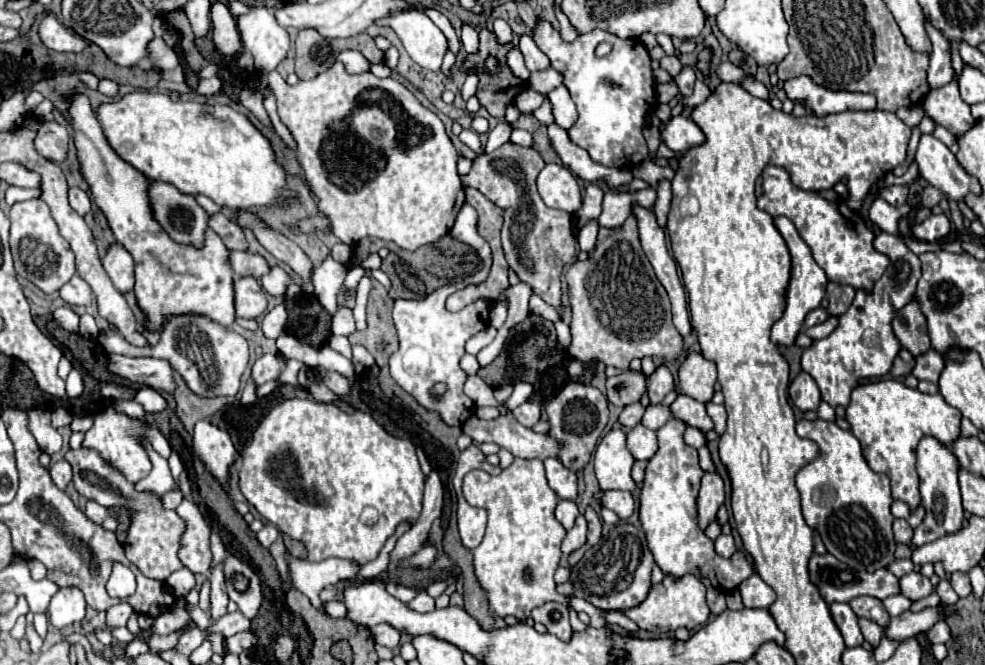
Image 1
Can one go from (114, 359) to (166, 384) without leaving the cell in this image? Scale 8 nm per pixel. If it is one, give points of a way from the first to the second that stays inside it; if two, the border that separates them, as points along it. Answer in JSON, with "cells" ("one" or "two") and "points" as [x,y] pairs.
{"cells":"one","points":[[155,365]]}

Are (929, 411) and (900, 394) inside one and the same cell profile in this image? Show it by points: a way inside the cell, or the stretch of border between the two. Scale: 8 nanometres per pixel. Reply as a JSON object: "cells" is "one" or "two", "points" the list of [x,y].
{"cells":"one","points":[[926,411],[914,398]]}

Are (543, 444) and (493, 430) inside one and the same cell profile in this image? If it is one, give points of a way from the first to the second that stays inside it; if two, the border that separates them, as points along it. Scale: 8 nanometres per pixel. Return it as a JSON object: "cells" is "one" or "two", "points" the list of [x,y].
{"cells":"one","points":[[537,444]]}

